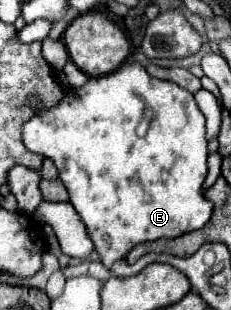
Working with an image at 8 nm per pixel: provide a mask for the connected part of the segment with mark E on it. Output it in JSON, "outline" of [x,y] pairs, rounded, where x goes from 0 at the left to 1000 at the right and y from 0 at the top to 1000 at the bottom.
{"outline":[[[537,206],[519,213],[502,232],[476,232],[459,245],[424,245],[424,252],[390,252],[355,284],[320,284],[320,290],[286,290],[277,310],[251,323],[251,335],[234,335],[216,355],[182,361],[173,374],[130,381],[104,413],[95,413],[95,439],[104,439],[104,471],[173,503],[199,503],[234,523],[242,548],[251,548],[251,574],[268,581],[268,594],[294,613],[303,652],[329,671],[346,710],[372,729],[372,748],[390,755],[398,781],[407,781],[407,806],[433,826],[433,845],[459,852],[468,865],[502,845],[528,839],[545,826],[545,813],[563,813],[563,800],[580,800],[589,787],[641,781],[641,774],[684,774],[684,768],[762,768],[797,748],[831,748],[831,742],[866,742],[918,697],[918,671],[926,658],[883,639],[883,581],[900,561],[900,452],[892,452],[892,406],[883,406],[883,368],[866,361],[866,348],[848,342],[848,323],[823,297],[805,297],[797,284],[779,284],[753,265],[727,258],[684,258],[658,252],[623,213],[606,206]]]}

